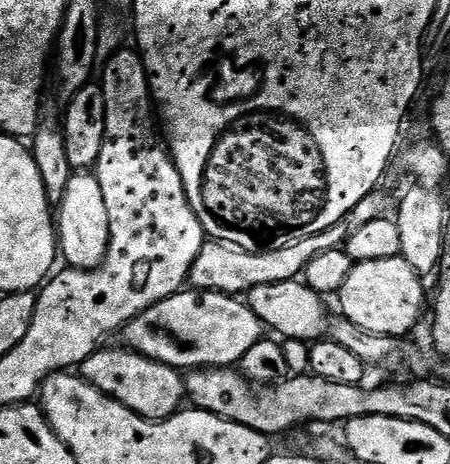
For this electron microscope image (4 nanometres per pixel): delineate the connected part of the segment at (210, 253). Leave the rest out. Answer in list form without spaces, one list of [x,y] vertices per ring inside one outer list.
[[[377,187],[370,196],[362,199],[362,203],[352,213],[346,214],[334,227],[330,227],[318,235],[310,235],[310,239],[290,243],[290,247],[282,247],[278,251],[251,253],[225,241],[205,240],[198,259],[194,261],[194,267],[188,273],[191,288],[201,293],[247,295],[254,287],[266,287],[270,283],[286,283],[297,280],[310,261],[317,258],[318,255],[322,255],[322,251],[334,251],[347,246],[350,235],[354,235],[354,231],[366,227],[366,223],[374,223],[374,219],[397,216],[397,194],[394,195],[390,190],[384,188]]]

